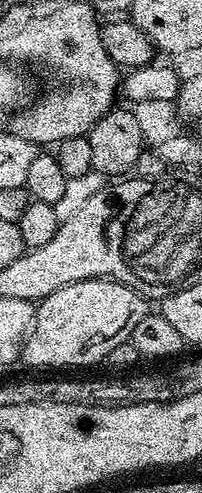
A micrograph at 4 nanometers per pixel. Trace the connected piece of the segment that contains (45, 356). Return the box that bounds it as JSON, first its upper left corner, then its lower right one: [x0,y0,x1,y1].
[22,278,149,366]

